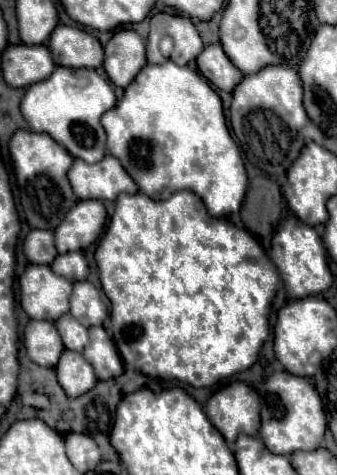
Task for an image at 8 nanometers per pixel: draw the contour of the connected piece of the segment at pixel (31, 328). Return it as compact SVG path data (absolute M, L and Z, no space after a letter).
M31 320L25 328L25 348L27 356L39 364L53 368L59 362L63 348L63 342L59 338L59 332L53 322L43 320Z

